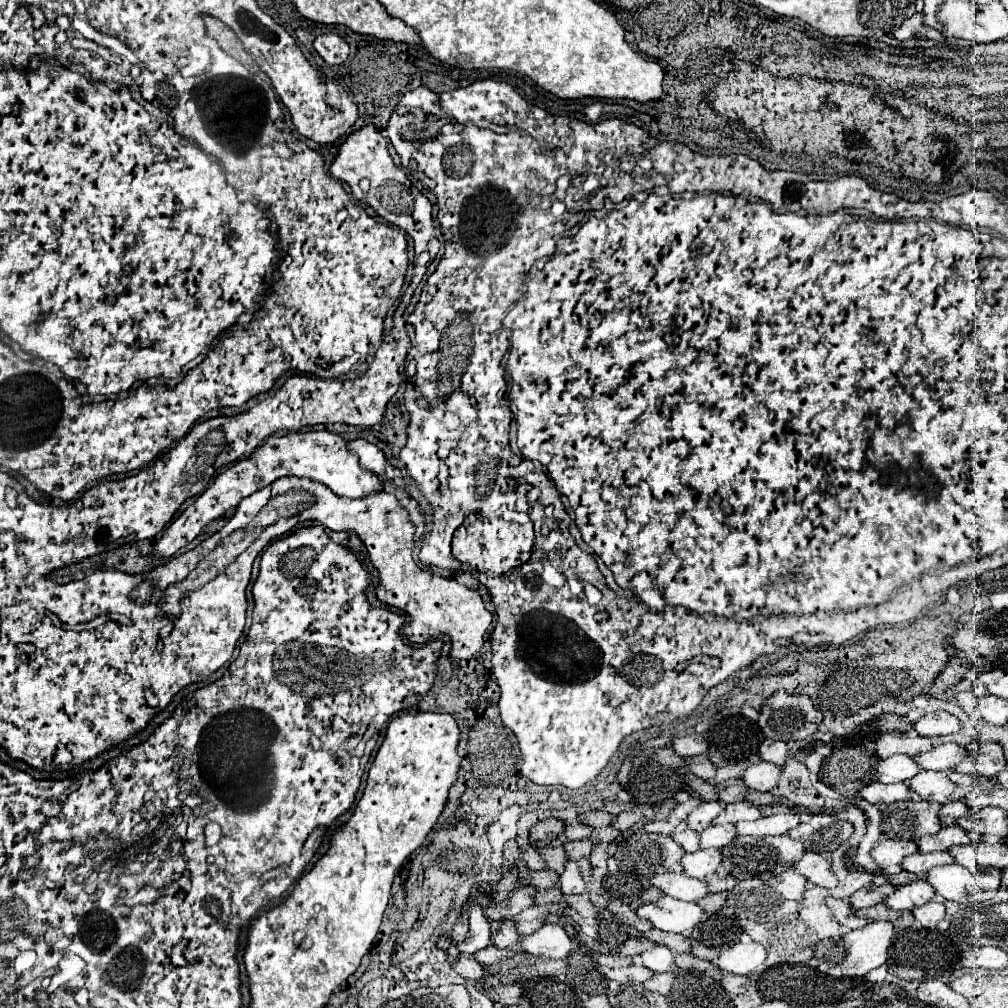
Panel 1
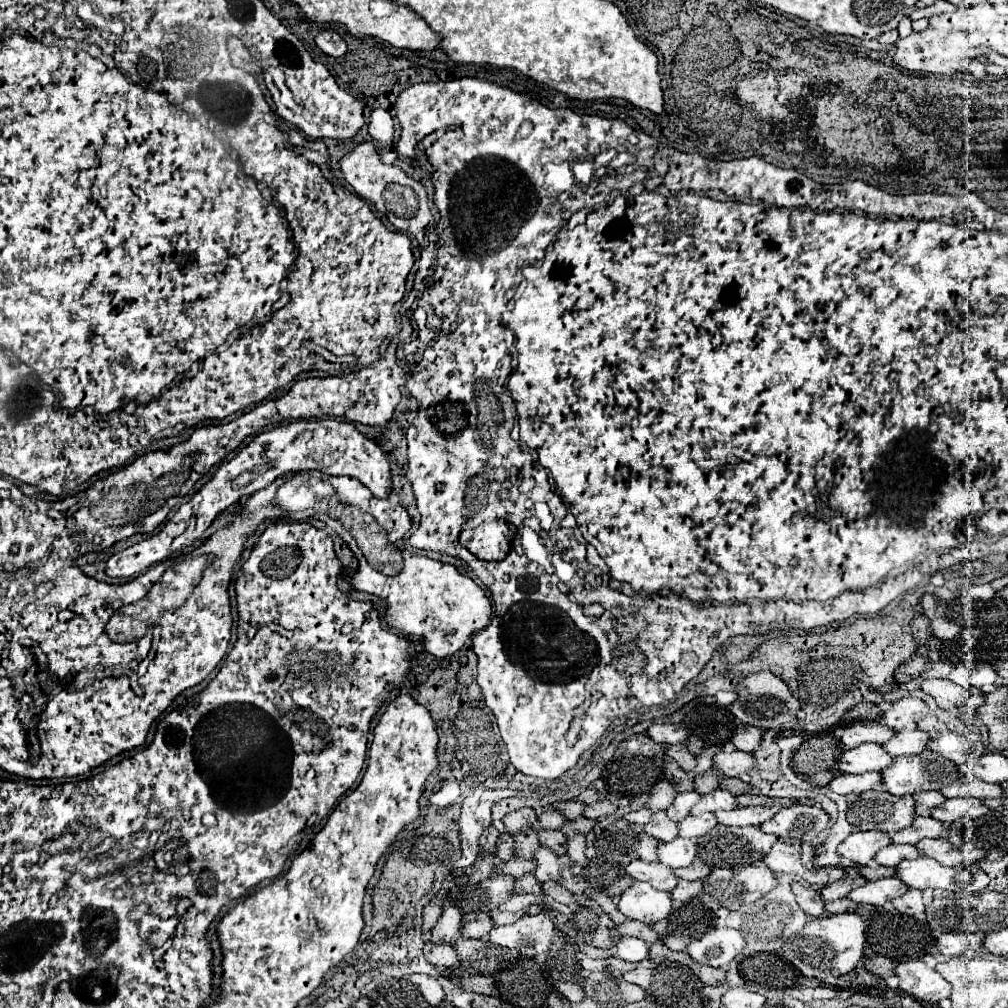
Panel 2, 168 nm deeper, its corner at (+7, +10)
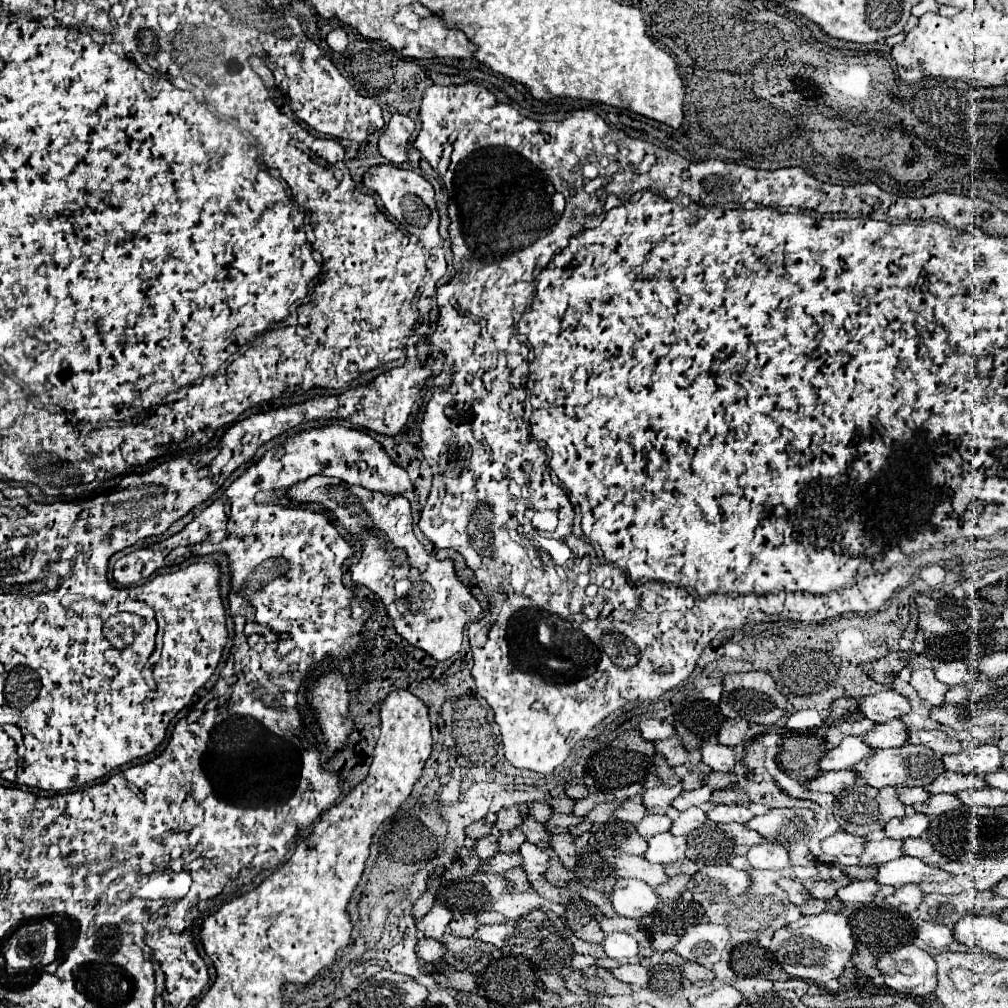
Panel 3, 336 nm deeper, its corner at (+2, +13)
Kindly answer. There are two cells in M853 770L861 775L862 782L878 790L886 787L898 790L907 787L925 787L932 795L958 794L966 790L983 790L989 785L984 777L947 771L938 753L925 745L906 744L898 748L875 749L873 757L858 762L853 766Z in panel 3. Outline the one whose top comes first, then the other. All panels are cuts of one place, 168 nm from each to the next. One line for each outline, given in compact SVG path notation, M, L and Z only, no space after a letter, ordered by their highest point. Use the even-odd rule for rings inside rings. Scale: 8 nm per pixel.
M906 744L898 748L875 749L874 755L866 761L858 762L853 770L861 775L862 782L878 790L886 787L903 789L907 787L926 787L947 769L937 752L925 745Z
M946 771L934 779L934 783L929 784L925 789L930 794L958 794L966 790L983 790L988 788L986 779L977 775L959 774L953 771Z

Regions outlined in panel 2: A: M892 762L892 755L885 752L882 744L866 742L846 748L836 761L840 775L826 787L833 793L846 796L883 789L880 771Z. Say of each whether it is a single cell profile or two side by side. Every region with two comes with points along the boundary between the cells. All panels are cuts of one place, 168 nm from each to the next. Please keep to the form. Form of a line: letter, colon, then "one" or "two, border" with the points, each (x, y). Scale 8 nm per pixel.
A: two, border (879, 772), (867, 771), (840, 774)

